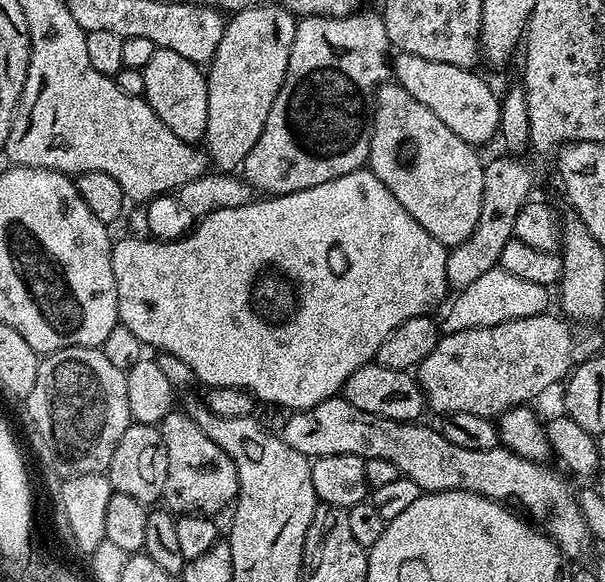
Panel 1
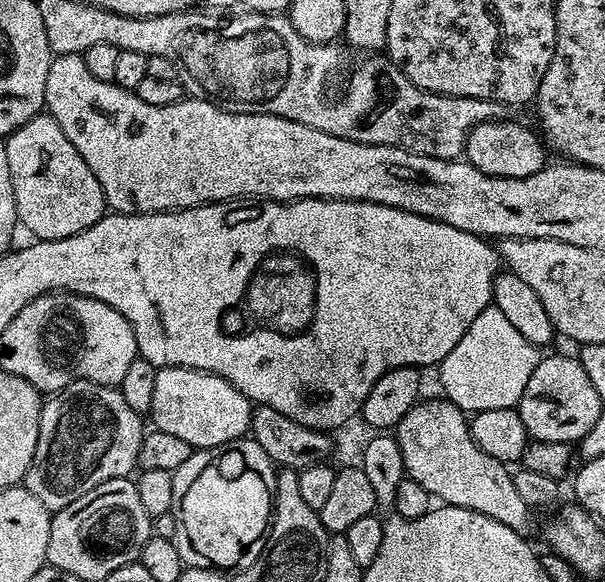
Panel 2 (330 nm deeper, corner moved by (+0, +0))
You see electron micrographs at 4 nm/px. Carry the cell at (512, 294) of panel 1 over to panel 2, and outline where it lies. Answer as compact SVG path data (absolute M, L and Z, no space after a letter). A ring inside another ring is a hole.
M489 306L470 322L470 330L458 338L458 346L446 354L446 358L438 365L440 371L440 384L444 387L443 395L453 404L460 407L465 414L475 414L482 410L502 410L503 408L516 408L522 398L522 390L526 390L526 382L530 382L530 374L534 374L534 366L538 366L541 353L502 315L502 310Z

